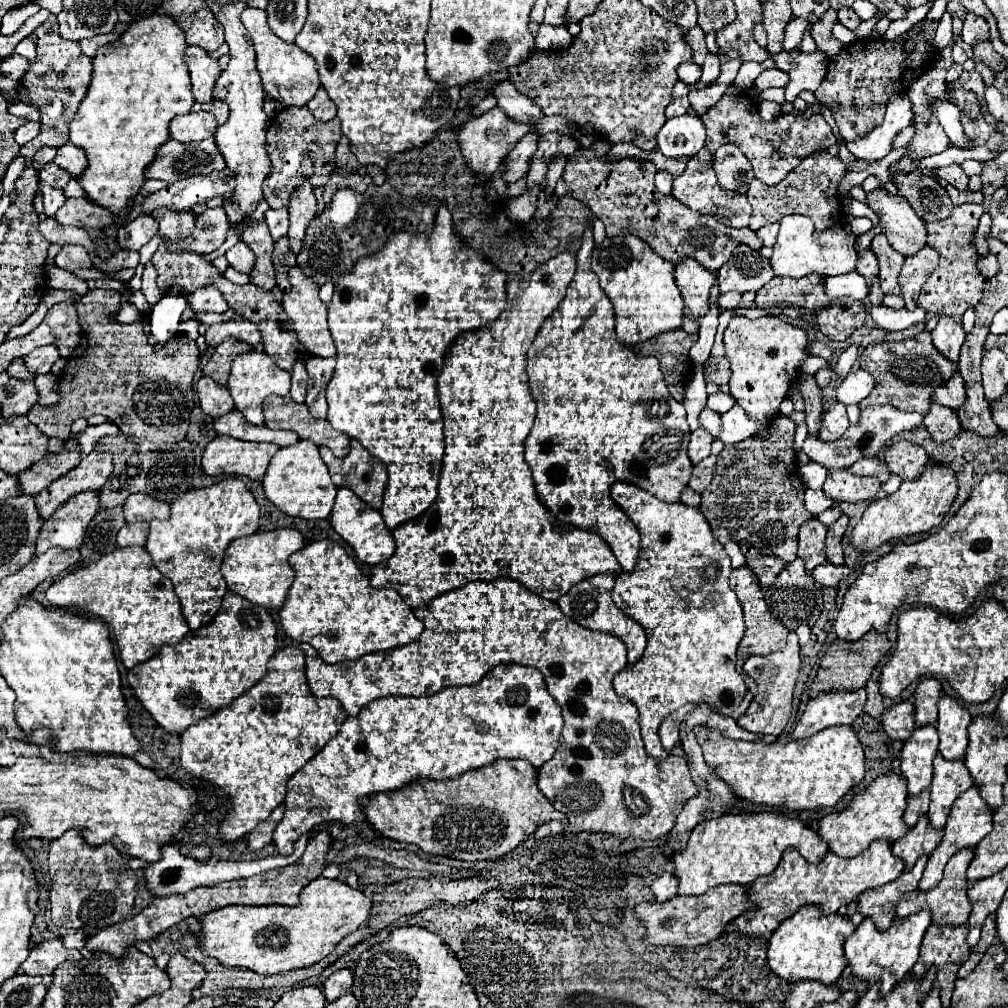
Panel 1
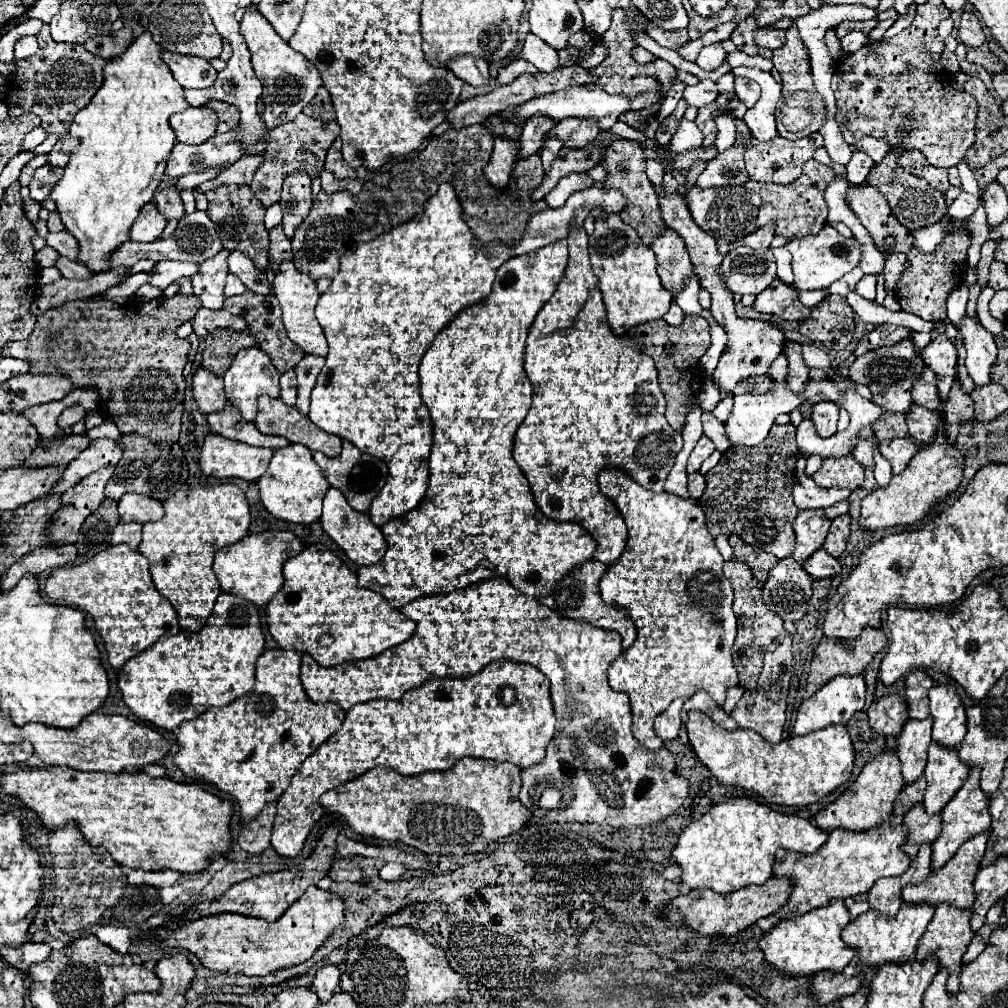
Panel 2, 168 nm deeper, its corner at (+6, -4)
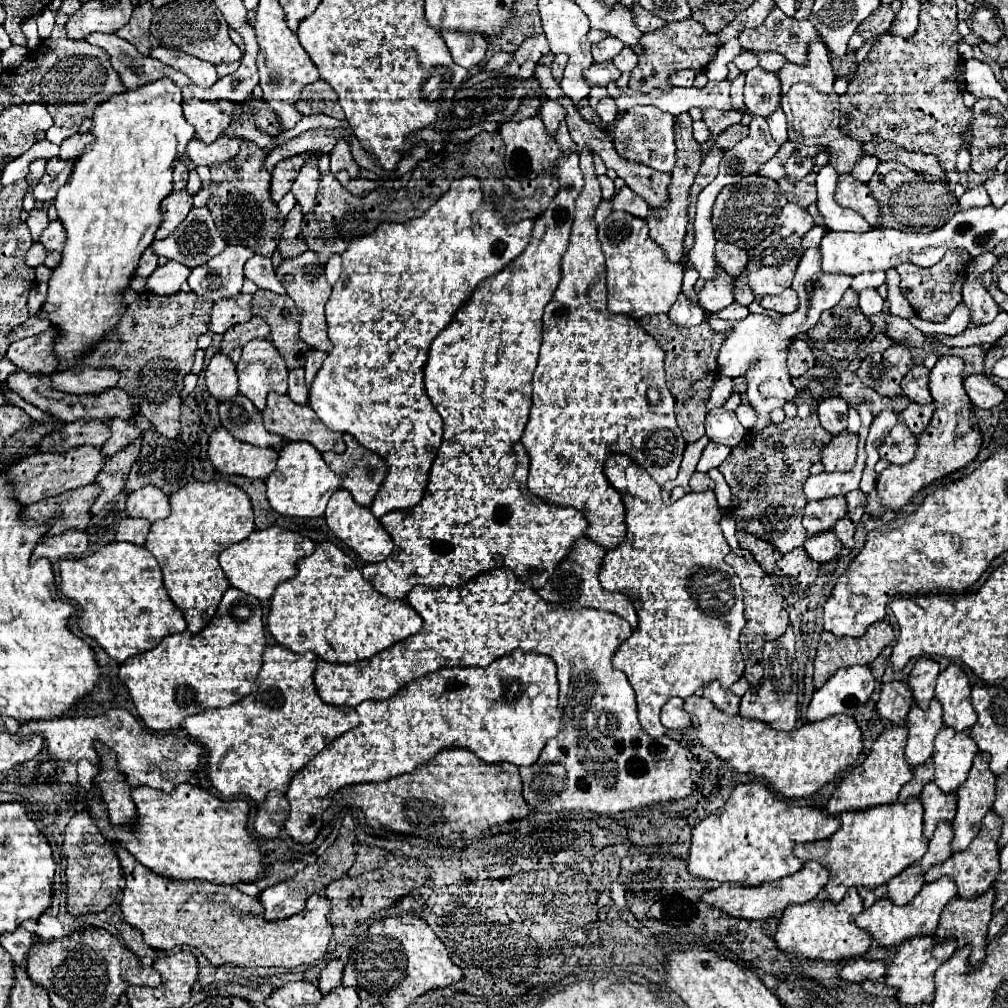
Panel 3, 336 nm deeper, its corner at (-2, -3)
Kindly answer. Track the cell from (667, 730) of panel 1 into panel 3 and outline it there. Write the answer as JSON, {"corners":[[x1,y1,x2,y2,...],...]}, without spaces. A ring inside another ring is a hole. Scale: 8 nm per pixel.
{"corners":[[672,697,668,703,664,703,662,707,662,725,666,729,684,729,690,725,690,717,682,707,682,699,680,697]]}

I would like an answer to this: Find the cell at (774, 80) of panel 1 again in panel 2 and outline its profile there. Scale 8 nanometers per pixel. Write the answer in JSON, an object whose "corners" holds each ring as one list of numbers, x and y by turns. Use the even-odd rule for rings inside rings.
{"corners":[[736,78,736,96,748,106,752,108,758,98,760,98,760,86,754,80,746,80,746,78]]}

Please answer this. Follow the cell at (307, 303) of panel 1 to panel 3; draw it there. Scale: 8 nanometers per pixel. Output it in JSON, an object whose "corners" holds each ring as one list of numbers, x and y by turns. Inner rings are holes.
{"corners":[[304,251,300,257,294,257,294,259,284,259,280,263,280,267,276,269,276,277,278,281,286,287,286,293,294,299,296,307,298,307,298,313,302,317,302,323,300,323,300,337,304,343,308,343,312,349,318,349,318,351,332,351,332,343,328,339,328,333,326,333,326,317,324,317,324,305,330,297,330,285,326,281,326,275,324,275,324,265,318,261,316,253,312,251]]}

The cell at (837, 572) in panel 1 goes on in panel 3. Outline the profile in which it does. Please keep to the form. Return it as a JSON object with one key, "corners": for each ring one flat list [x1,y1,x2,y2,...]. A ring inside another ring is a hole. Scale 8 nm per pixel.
{"corners":[[828,529,828,531,824,531,824,533,818,533,818,535,808,537,808,539,804,541,804,549,806,549,806,553,808,553,812,559,816,559,818,563,826,563,826,561,838,557,842,545,840,545,838,537,834,535,834,531]]}

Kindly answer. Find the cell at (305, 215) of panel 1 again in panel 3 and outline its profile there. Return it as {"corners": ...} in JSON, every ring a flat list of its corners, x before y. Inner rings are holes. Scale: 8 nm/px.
{"corners":[[310,157,304,167,300,169,294,185,292,185,292,193,298,199,298,203,302,205,304,213,310,213,314,207,314,199,316,199,316,189,318,189,318,179,320,179,320,171,318,171,318,157]]}

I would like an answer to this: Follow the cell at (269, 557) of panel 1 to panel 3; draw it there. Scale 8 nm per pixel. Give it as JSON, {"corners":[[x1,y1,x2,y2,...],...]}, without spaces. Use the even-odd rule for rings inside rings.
{"corners":[[272,525,262,531,252,531,248,539,224,549,220,553,220,567,224,569,232,587,260,601,268,601,274,589,298,571,296,569,298,561,312,553,314,553,314,543,308,537,302,537,296,531,288,531,278,525]]}

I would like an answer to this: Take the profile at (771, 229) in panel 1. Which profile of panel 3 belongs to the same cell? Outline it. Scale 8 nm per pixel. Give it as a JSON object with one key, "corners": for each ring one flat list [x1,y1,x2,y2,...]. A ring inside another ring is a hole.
{"corners":[[815,225,808,233,807,236,802,238,802,247,808,249,810,247,818,246,821,239,825,235,826,230,819,225]]}

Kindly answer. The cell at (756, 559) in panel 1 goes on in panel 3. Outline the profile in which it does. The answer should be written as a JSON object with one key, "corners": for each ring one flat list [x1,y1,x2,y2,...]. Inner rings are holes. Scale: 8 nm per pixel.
{"corners":[[738,531,736,537,738,537,740,547,742,549,748,549,754,555,754,559,762,565,762,569,766,573,772,573,774,571,776,563,782,559,782,553,776,547,772,547,770,543,762,541,762,539,758,539,758,537,750,535,750,533,744,533,744,531]]}

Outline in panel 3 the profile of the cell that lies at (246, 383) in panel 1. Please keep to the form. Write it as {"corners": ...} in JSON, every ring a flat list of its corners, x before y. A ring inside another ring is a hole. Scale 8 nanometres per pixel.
{"corners":[[252,339,242,349,242,357,236,365,240,393,246,395,258,411,266,407,266,395,270,391,286,393,288,369,278,349,268,339]]}

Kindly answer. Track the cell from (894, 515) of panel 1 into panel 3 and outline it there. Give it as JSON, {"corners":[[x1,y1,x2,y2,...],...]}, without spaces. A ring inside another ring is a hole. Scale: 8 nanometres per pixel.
{"corners":[[946,355,938,359,930,373,930,393,934,399,934,417,926,431,918,437,916,457,908,465,888,465,876,483,876,491,882,499,882,505,890,509,898,509,906,505,922,487,932,481,966,467,978,455,982,447,982,433,976,425,976,417,972,411,972,403,964,393,964,361,960,357]]}

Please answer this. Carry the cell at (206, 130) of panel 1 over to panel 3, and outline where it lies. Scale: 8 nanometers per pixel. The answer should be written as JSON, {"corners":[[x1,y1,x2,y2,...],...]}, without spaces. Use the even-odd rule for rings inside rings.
{"corners":[[186,99,184,117,196,129,196,137,204,143,214,143,222,131,232,123,234,103,232,101,200,101]]}

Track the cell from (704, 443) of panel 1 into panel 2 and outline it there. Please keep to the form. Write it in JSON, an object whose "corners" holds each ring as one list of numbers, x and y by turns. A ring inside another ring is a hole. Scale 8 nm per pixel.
{"corners":[[702,436,700,440,698,440,698,444,696,444,696,448,692,450,692,454,690,454,690,458,688,458,688,474,692,474,692,472,698,472,700,470,700,466,702,466,702,462,710,456,714,452,714,444,712,444,712,440,710,438,706,438,706,436]]}

